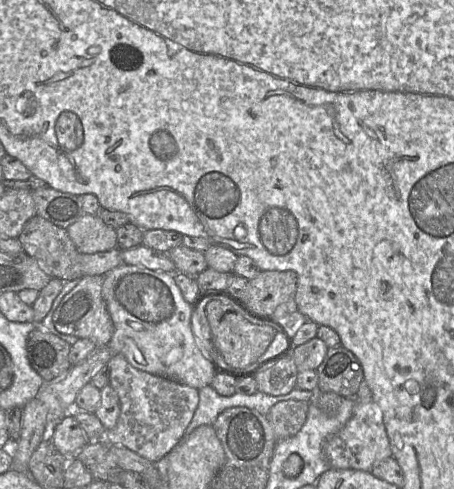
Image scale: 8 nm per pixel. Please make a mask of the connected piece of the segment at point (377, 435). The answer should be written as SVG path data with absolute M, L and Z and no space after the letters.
M373 400L371 402L356 401L352 416L338 432L326 440L323 453L330 468L369 472L375 462L391 457L391 446L379 405Z

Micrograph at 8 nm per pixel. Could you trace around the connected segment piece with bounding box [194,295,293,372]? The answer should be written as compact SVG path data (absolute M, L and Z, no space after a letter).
M215 295L210 297L210 303L205 307L194 307L199 313L199 319L206 319L212 334L213 355L212 361L218 371L249 370L259 362L279 356L293 345L283 328L277 323L254 324L244 319L244 313L250 313L240 308L226 297Z

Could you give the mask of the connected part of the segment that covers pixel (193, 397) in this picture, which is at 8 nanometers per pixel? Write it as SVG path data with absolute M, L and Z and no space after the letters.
M114 354L107 363L110 385L120 401L116 425L107 430L104 440L111 446L125 446L157 463L183 438L199 403L199 390L175 380L153 375L133 367L122 354Z

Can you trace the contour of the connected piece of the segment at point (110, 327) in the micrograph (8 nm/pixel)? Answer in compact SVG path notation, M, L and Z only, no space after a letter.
M84 275L61 301L53 315L53 324L63 334L86 338L97 347L107 346L114 333L114 325L102 296L103 275Z

